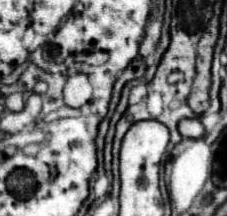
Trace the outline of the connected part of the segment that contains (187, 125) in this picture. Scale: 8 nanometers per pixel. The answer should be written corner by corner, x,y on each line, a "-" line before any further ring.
184,119
178,123
178,131
182,137
192,137
192,139
198,139
198,137
204,137
204,127
198,119

